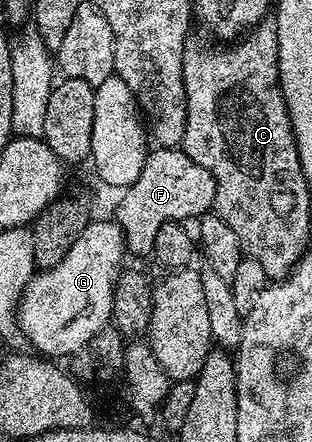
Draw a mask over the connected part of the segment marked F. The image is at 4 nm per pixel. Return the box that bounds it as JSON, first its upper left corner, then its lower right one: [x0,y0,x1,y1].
[114,146,215,256]

